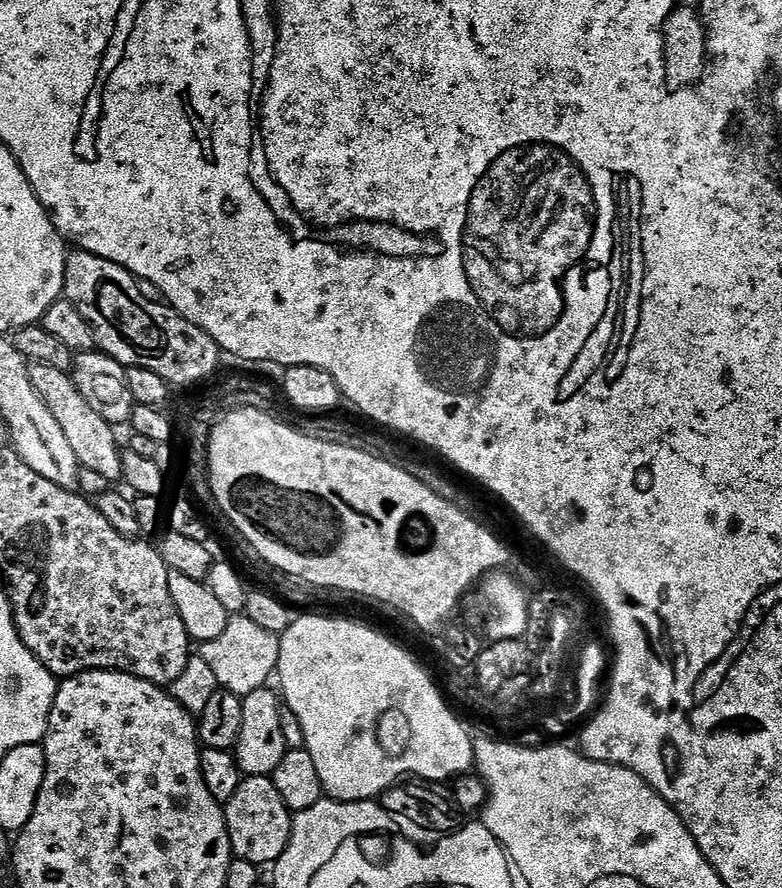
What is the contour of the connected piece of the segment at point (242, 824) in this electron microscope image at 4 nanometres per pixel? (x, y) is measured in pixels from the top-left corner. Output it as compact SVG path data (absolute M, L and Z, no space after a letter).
M244 776L238 790L234 790L234 798L230 798L223 809L233 857L257 866L275 865L292 837L293 813L284 805L282 794L278 794L271 776Z

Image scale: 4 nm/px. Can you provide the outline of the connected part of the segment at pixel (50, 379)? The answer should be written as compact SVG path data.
M32 364L28 369L30 382L34 390L46 402L50 414L58 418L58 426L62 426L62 434L66 434L66 439L74 449L74 454L78 458L81 468L89 468L100 474L105 482L111 480L119 481L124 475L120 458L122 448L116 445L117 429L102 418L102 414L97 414L94 406L78 394L78 386L74 386L71 375L62 370L54 370L54 366L45 364Z

